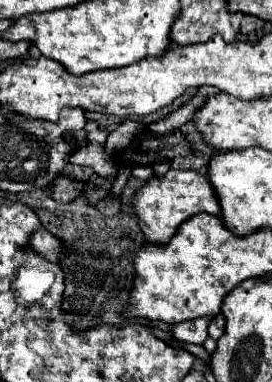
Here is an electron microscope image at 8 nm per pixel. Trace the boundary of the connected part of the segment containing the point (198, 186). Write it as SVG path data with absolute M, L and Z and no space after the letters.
M168 170L164 176L152 176L142 188L136 190L132 198L132 210L138 216L138 226L144 232L148 242L166 244L178 226L196 214L212 214L220 216L218 198L210 188L208 176L192 170Z

